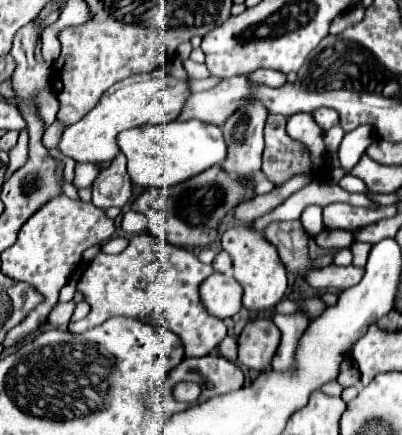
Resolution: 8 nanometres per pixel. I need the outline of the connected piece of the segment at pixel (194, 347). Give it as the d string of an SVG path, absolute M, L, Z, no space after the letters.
M135 211L135 213L145 215L145 219L147 219L145 231L141 231L141 233L127 233L129 236L127 253L119 253L119 255L97 253L93 257L93 261L87 265L87 269L83 271L83 275L81 275L81 279L77 283L77 291L83 293L83 301L89 303L91 311L89 311L89 315L85 319L69 323L69 331L75 333L75 335L77 333L85 333L85 331L101 325L109 317L117 317L117 315L135 317L135 319L139 319L143 323L161 325L161 327L167 327L173 333L177 333L181 337L181 341L183 341L185 357L203 357L211 349L215 349L219 345L219 341L227 333L223 321L217 319L217 317L211 317L203 309L203 305L199 301L199 283L213 273L213 267L201 263L197 259L197 255L191 253L196 247L175 247L175 245L169 245L165 241L167 223L165 223L165 213L163 211Z

